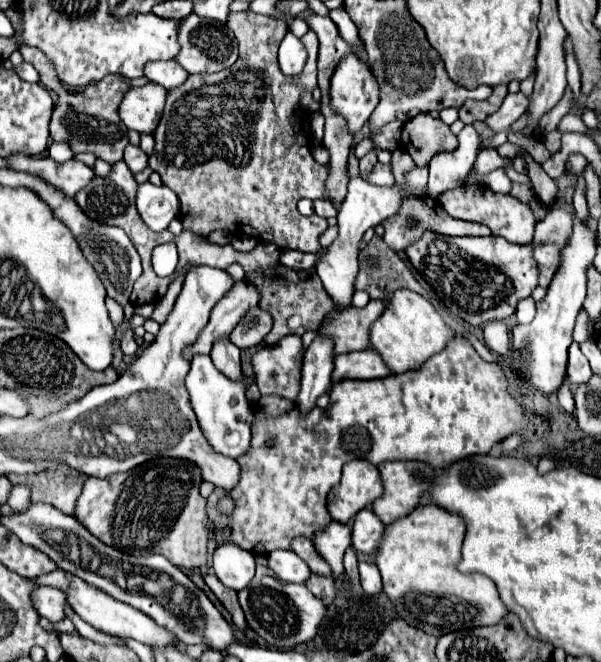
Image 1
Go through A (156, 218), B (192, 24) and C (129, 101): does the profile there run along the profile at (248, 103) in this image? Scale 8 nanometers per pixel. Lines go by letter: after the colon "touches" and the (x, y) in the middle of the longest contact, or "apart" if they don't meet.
A: touches (176, 195)
B: touches (232, 64)
C: touches (162, 112)

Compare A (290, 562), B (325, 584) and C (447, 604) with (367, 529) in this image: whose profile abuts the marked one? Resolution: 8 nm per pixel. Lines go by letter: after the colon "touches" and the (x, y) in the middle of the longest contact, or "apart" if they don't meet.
A: apart
B: apart
C: touches (381, 539)

